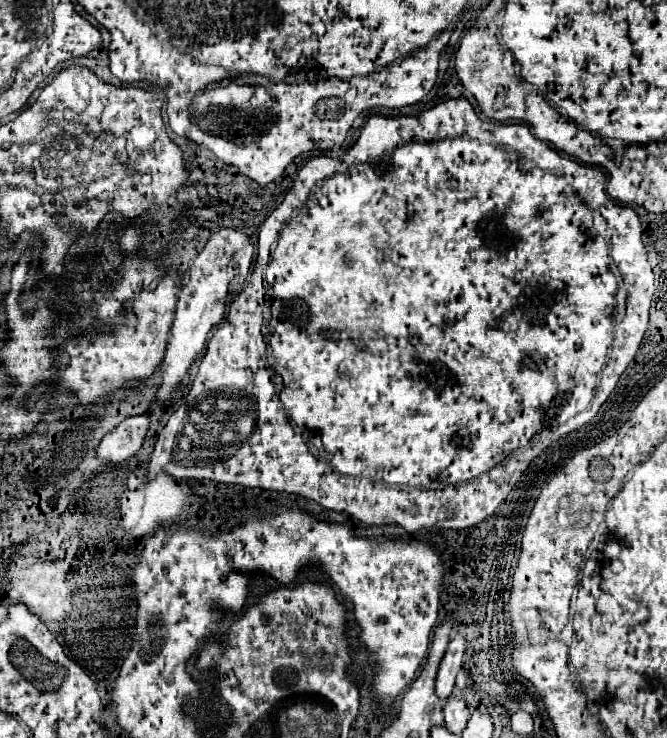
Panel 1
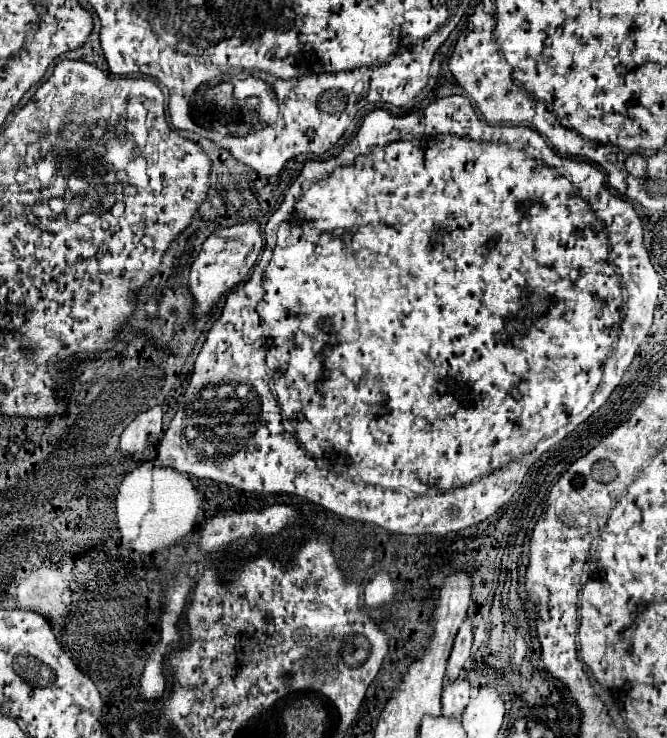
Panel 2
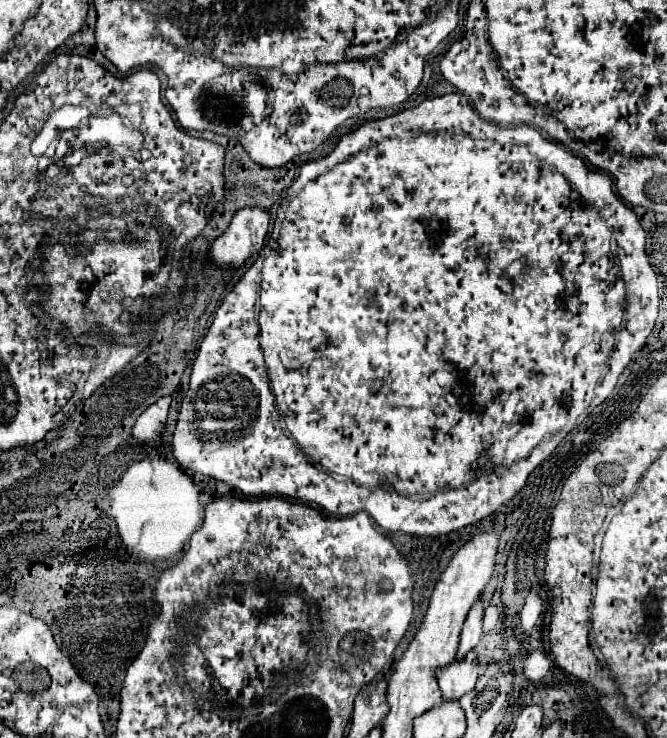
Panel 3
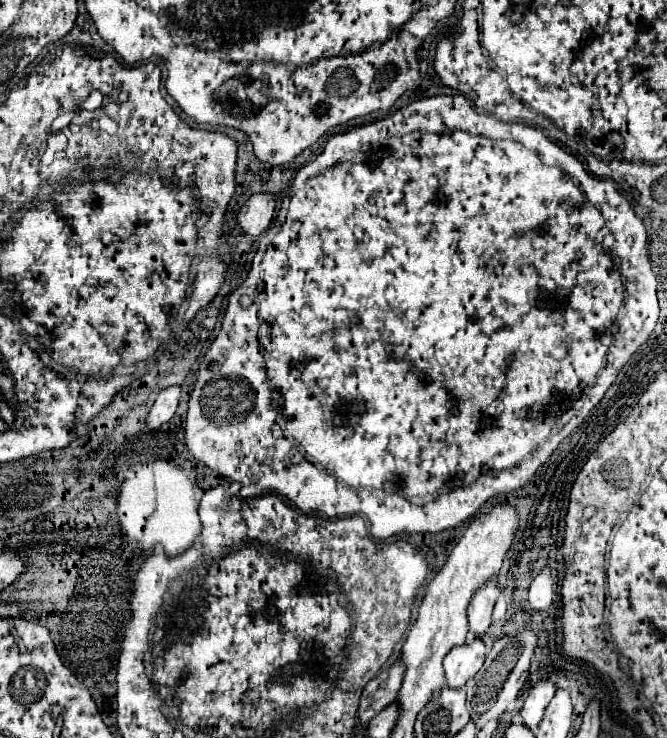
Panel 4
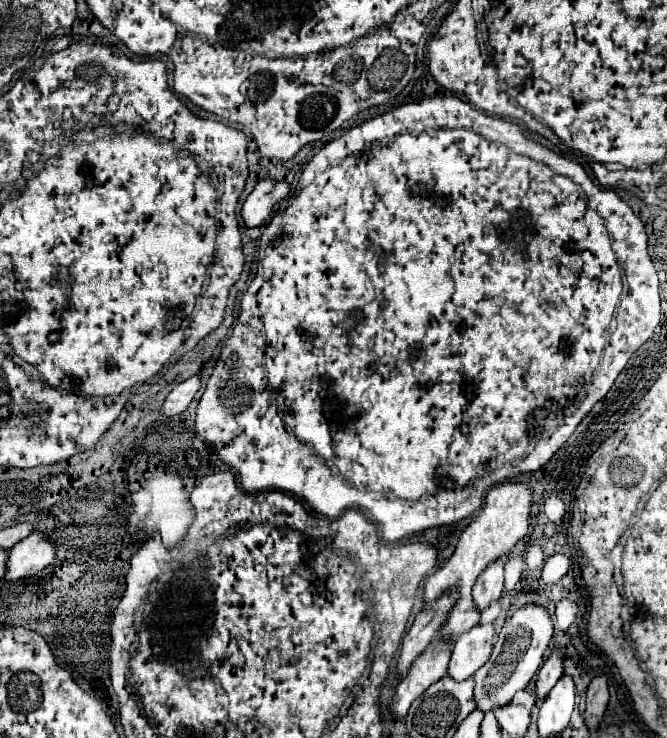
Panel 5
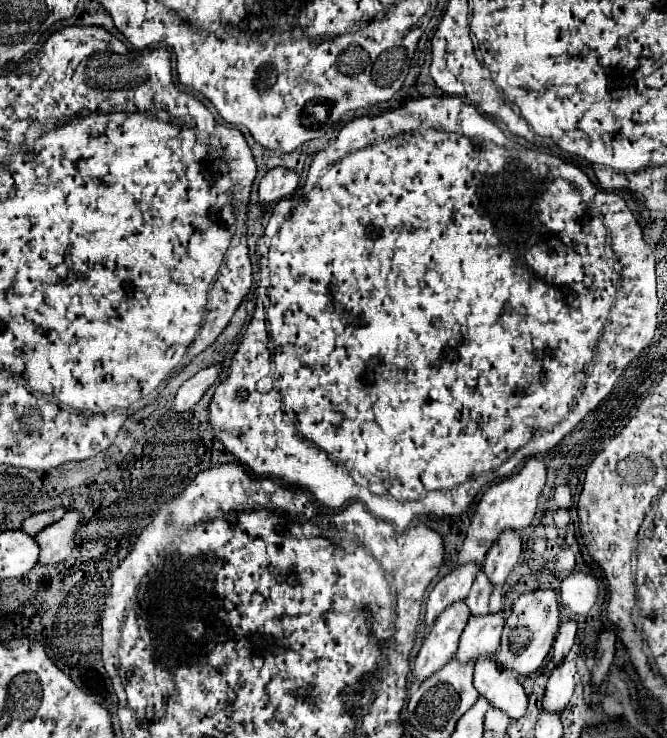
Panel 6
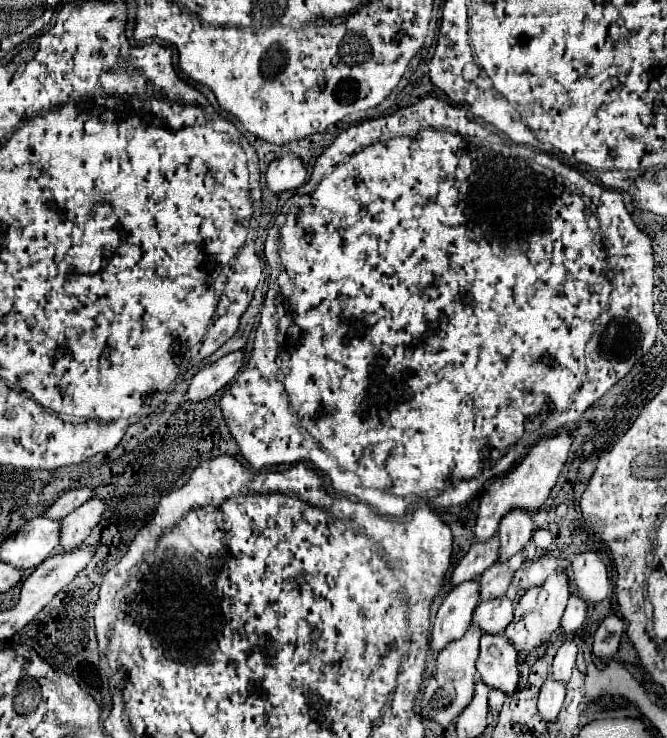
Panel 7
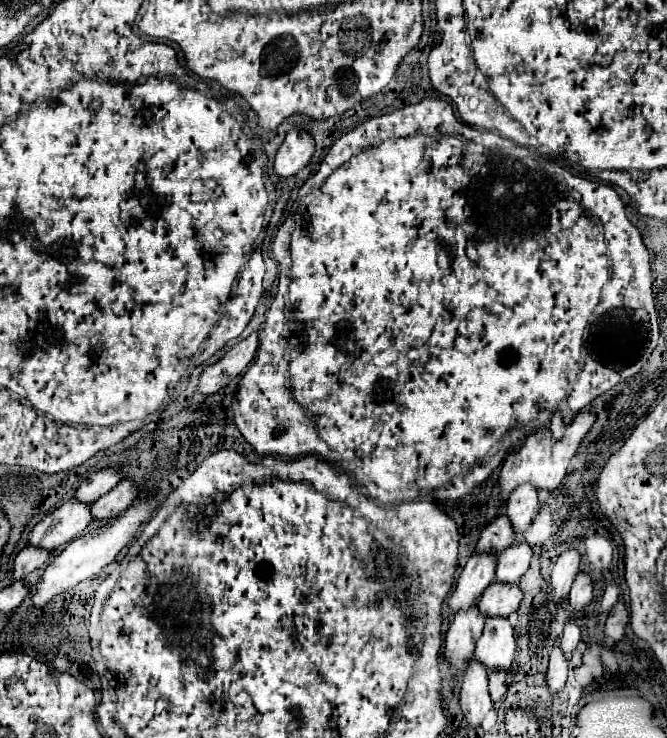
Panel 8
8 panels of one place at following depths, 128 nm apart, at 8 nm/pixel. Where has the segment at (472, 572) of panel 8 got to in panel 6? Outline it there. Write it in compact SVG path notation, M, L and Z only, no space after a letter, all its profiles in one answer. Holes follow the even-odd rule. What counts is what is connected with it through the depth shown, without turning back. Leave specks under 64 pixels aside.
M458 600L456 604L450 604L434 622L432 630L428 632L422 650L418 652L416 664L414 664L414 684L420 684L432 672L440 670L450 658L454 658L458 650L458 640L462 630L466 628L466 622L470 618L470 608L464 600Z

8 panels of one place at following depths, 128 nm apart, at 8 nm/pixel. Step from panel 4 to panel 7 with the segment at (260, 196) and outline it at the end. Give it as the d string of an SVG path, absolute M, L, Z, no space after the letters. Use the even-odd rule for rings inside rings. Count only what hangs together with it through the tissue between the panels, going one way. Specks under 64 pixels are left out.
M282 154L274 158L266 172L266 182L272 192L284 192L302 186L306 180L306 168L298 154Z

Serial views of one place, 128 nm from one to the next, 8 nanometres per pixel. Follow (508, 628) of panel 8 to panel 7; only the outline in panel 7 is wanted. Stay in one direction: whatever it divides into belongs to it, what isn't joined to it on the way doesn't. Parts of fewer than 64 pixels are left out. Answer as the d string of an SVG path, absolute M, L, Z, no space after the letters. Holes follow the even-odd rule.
M482 634L480 638L480 654L476 660L476 670L480 680L492 688L500 688L506 694L514 694L518 688L518 662L516 662L516 650L512 642L504 634Z

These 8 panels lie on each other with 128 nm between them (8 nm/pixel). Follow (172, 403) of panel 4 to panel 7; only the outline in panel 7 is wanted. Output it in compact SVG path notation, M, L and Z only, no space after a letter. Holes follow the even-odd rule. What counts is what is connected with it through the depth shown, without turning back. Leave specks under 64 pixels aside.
M236 350L204 366L190 382L190 388L186 394L188 400L202 402L214 396L218 390L226 388L232 382L232 378L238 374L238 370L242 368L242 358L244 358L244 350Z

